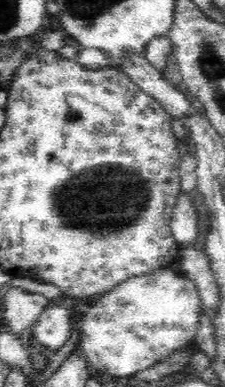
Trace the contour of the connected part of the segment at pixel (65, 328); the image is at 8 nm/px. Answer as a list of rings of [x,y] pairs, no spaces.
[[[47,306],[34,326],[34,337],[50,350],[60,350],[72,336],[71,311],[65,306]]]

